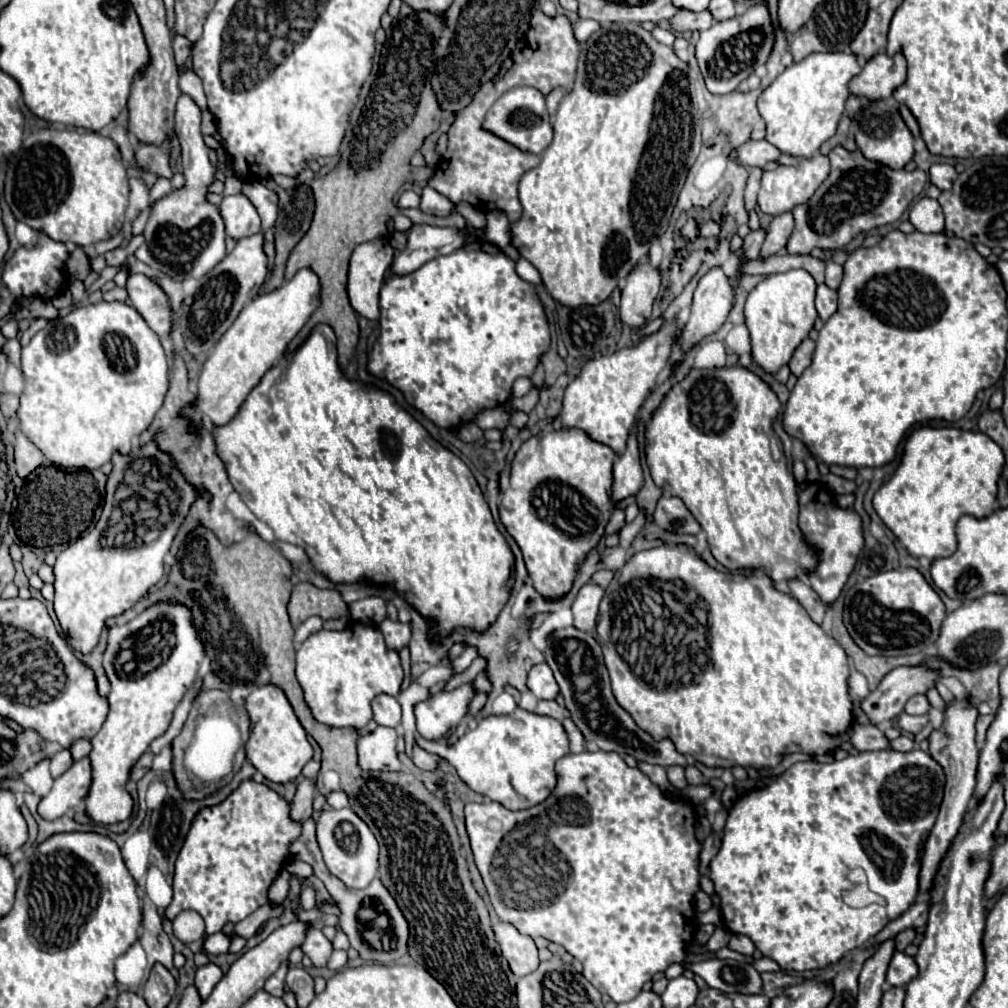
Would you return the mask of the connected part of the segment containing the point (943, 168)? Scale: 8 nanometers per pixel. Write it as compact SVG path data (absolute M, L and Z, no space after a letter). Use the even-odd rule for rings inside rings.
M933 164L929 176L931 184L935 184L939 190L951 190L953 182L957 180L957 172L951 164Z

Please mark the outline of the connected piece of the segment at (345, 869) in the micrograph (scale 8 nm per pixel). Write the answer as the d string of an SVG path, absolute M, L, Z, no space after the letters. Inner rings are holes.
M341 808L341 810L325 810L321 812L319 820L317 820L317 842L319 842L319 848L323 852L323 860L325 860L325 866L327 870L337 876L347 888L367 888L369 882L377 876L377 870L379 870L379 844L373 836L373 832L369 830L369 826L351 810L351 808ZM341 822L349 822L353 824L355 828L355 834L359 836L359 844L357 844L357 850L355 852L345 852L341 842L339 842L339 836L337 836L337 830L341 826Z

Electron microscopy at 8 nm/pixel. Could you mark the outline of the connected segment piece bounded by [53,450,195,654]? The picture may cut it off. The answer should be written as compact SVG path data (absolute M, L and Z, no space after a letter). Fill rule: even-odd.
M141 450L141 452L137 452L137 456L115 454L111 462L113 462L113 472L109 474L109 482L106 484L101 520L95 524L95 530L86 531L75 542L70 542L57 556L55 566L53 566L55 614L59 618L61 628L67 630L69 646L81 654L93 652L93 648L99 644L101 632L107 628L109 618L121 616L125 610L131 610L139 602L139 598L143 598L149 592L149 588L159 582L159 578L163 576L163 558L169 552L175 532L181 526L191 502L195 500L195 490L185 482L185 478L181 478L181 474L175 470L171 460L159 458L157 450L155 452ZM139 458L149 458L153 462L153 466L159 468L159 474L163 476L163 480L175 492L175 502L171 504L171 512L167 512L165 524L161 520L161 526L157 526L157 538L149 544L141 542L141 546L129 546L129 550L101 546L101 534L105 532L107 520L116 504L115 492L125 478L125 470L131 466L133 460L139 460Z

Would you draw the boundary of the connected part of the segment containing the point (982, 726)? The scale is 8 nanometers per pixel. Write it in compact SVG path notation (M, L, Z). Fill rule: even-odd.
M991 714L977 718L977 746L979 748L985 746L985 734L987 734L989 726L991 726L991 722L993 722L993 716Z

